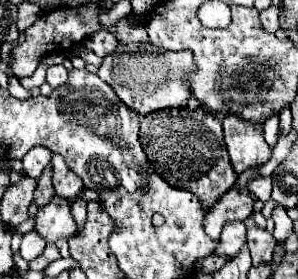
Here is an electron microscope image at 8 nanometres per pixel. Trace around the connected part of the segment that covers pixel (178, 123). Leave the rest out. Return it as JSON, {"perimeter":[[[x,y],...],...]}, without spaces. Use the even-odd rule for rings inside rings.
{"perimeter":[[[175,108],[157,110],[141,118],[141,144],[155,172],[175,188],[197,194],[205,208],[211,208],[211,204],[219,200],[219,196],[223,196],[237,180],[223,142],[221,120],[223,116],[205,112],[203,108],[193,112]]]}

